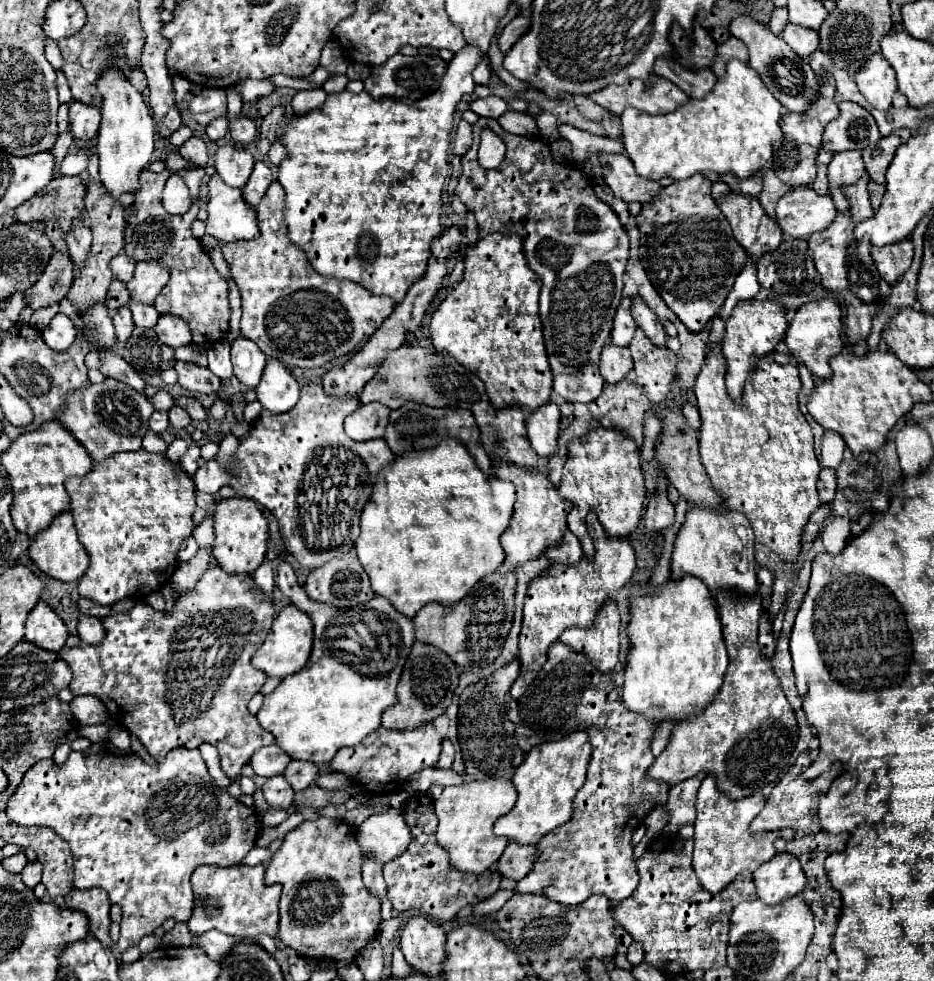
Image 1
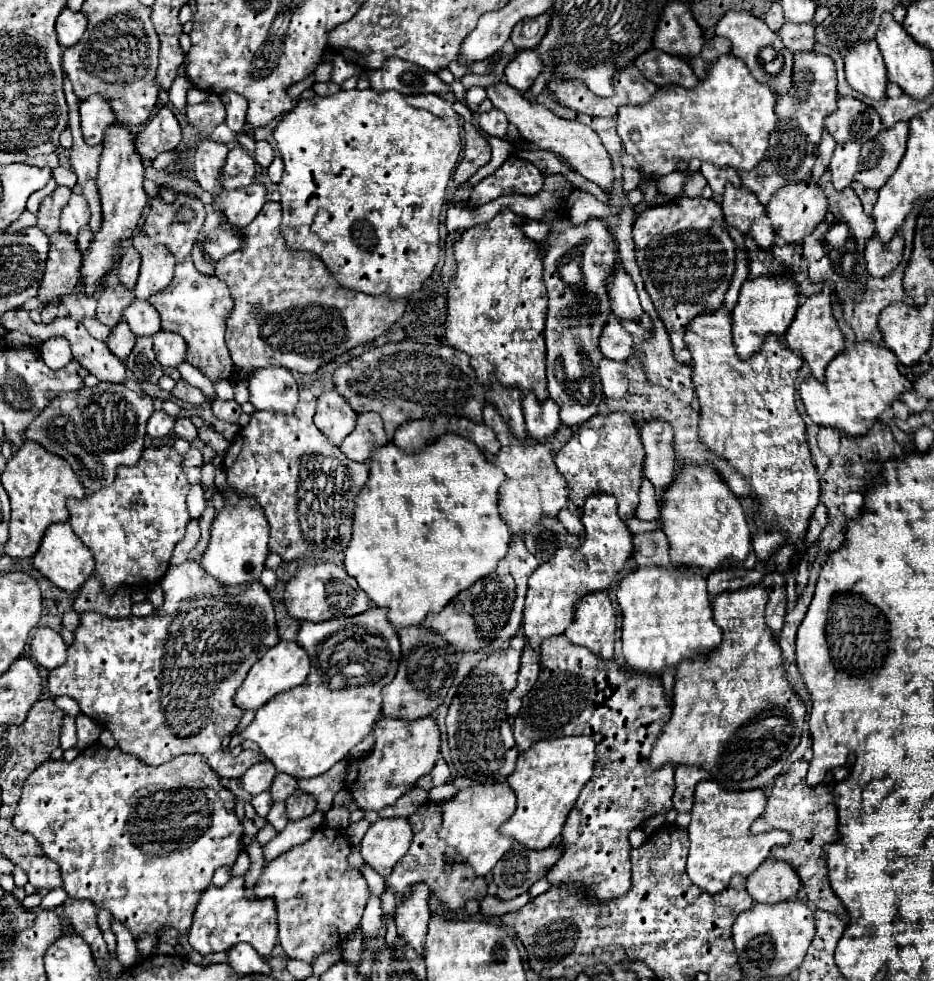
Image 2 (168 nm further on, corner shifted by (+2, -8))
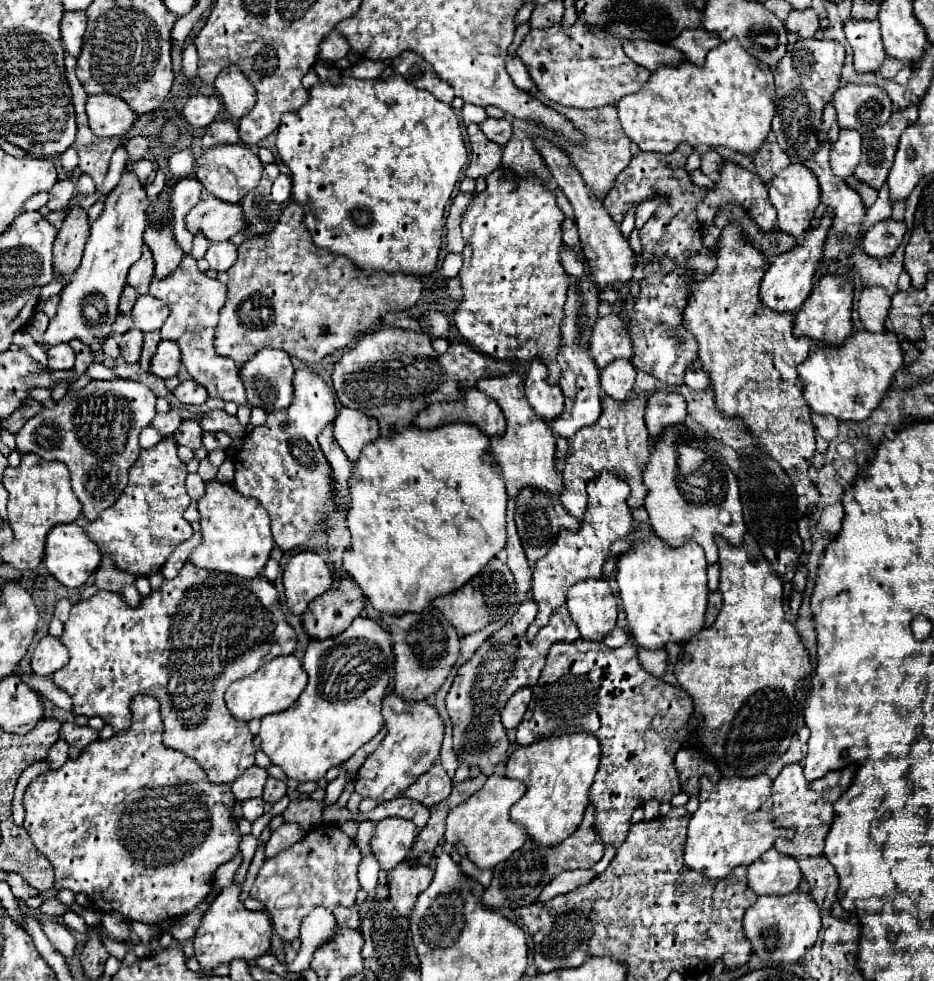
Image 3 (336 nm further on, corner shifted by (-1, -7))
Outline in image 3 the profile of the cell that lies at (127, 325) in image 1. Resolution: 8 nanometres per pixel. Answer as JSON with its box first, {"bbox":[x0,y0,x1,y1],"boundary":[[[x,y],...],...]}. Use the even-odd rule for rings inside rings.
{"bbox":[121,329,143,363],"boundary":[[[129,329],[129,333],[121,335],[121,357],[127,363],[137,363],[141,357],[141,345],[143,345],[143,333],[139,329]]]}

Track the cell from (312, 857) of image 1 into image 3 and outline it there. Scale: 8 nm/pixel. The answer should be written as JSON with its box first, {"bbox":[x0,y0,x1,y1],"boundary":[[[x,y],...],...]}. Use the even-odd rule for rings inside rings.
{"bbox":[251,825,361,943],"boundary":[[[321,825],[309,831],[301,841],[297,841],[297,845],[291,845],[277,857],[263,863],[251,889],[251,897],[259,899],[267,907],[281,941],[291,943],[299,937],[303,917],[307,917],[315,907],[325,907],[333,913],[337,907],[355,905],[355,897],[361,889],[357,881],[359,863],[361,853],[355,841],[337,825]]]}

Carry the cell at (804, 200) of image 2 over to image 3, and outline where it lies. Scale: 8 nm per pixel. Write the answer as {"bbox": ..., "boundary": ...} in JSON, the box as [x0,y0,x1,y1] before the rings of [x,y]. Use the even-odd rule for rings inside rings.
{"bbox":[769,163,821,237],"boundary":[[[791,163],[781,173],[777,173],[777,177],[773,177],[773,181],[769,183],[769,201],[777,211],[777,229],[793,237],[799,237],[809,229],[815,209],[821,203],[821,191],[817,185],[817,177],[805,165]]]}

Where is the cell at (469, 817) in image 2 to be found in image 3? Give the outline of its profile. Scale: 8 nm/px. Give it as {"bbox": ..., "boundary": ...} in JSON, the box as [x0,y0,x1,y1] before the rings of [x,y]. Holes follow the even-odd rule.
{"bbox":[445,775,527,869],"boundary":[[[491,775],[477,793],[473,793],[465,803],[451,809],[451,813],[447,815],[445,841],[465,845],[469,861],[479,869],[493,869],[497,863],[505,861],[513,851],[517,851],[527,839],[527,831],[509,819],[511,805],[515,805],[523,797],[525,789],[527,787],[521,781],[503,775]]]}

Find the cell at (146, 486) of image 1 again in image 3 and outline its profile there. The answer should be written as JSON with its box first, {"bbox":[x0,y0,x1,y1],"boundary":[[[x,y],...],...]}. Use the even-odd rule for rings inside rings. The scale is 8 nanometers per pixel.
{"bbox":[85,437,193,577],"boundary":[[[163,437],[151,449],[143,449],[129,469],[129,485],[97,521],[87,521],[85,533],[97,543],[103,555],[111,555],[117,569],[135,577],[161,571],[173,549],[193,535],[191,523],[183,517],[191,503],[185,491],[187,465],[177,457],[175,441]]]}

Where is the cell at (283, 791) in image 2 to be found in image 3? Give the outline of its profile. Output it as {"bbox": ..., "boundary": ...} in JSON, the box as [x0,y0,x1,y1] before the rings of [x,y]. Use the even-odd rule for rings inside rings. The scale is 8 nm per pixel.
{"bbox":[263,777,287,803],"boundary":[[[273,777],[267,779],[267,783],[265,783],[265,791],[263,791],[263,799],[265,799],[267,803],[277,803],[281,797],[285,797],[285,793],[287,793],[287,785],[285,785],[285,781],[281,781],[281,779],[273,779]]]}

